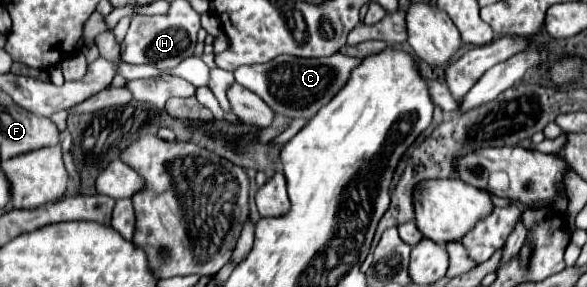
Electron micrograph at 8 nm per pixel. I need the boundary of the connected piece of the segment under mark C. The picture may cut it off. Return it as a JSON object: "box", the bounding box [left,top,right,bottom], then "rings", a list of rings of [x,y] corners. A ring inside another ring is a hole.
{"box":[233,52,361,120],"rings":[[[335,52],[325,58],[297,58],[297,56],[283,54],[273,58],[267,64],[241,66],[233,74],[237,84],[261,96],[267,102],[267,106],[273,108],[277,114],[289,120],[299,116],[305,120],[311,120],[349,82],[351,70],[359,64],[361,64],[361,58],[349,58],[341,52]]]}

